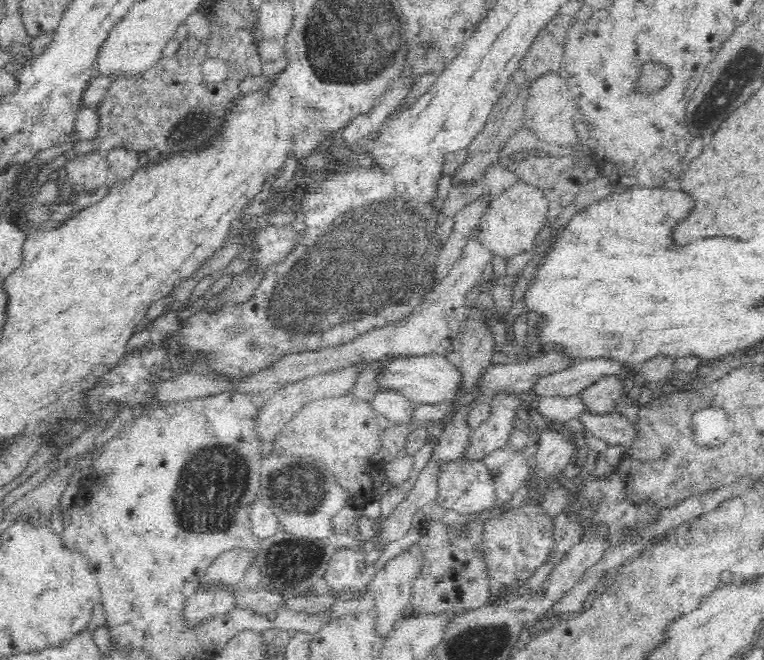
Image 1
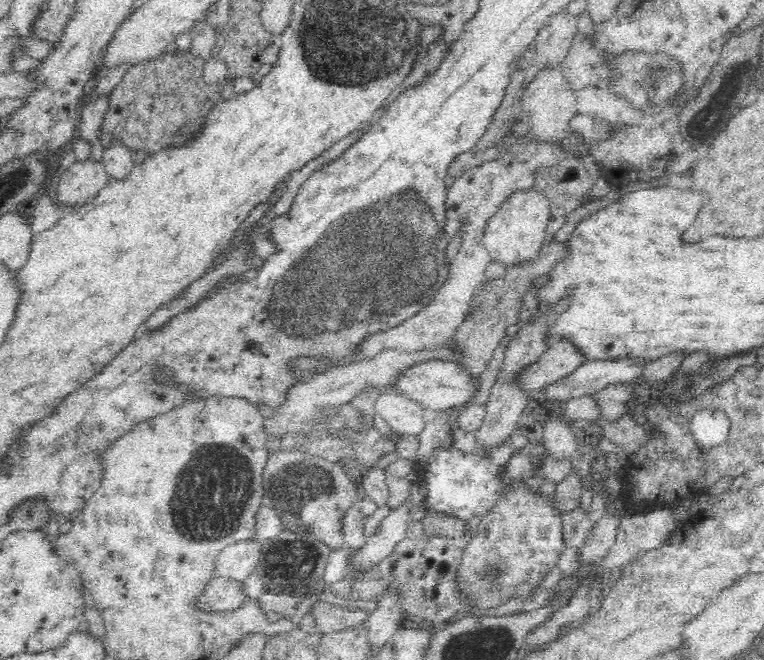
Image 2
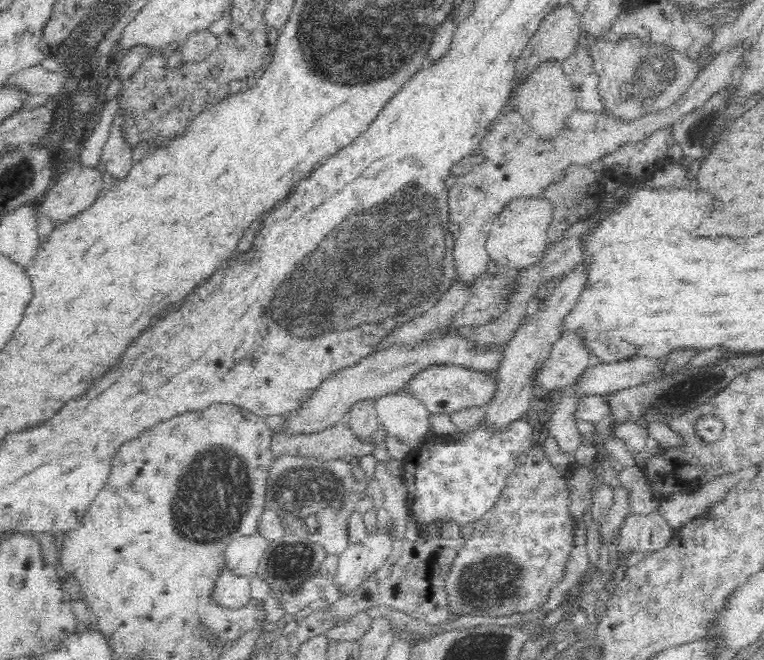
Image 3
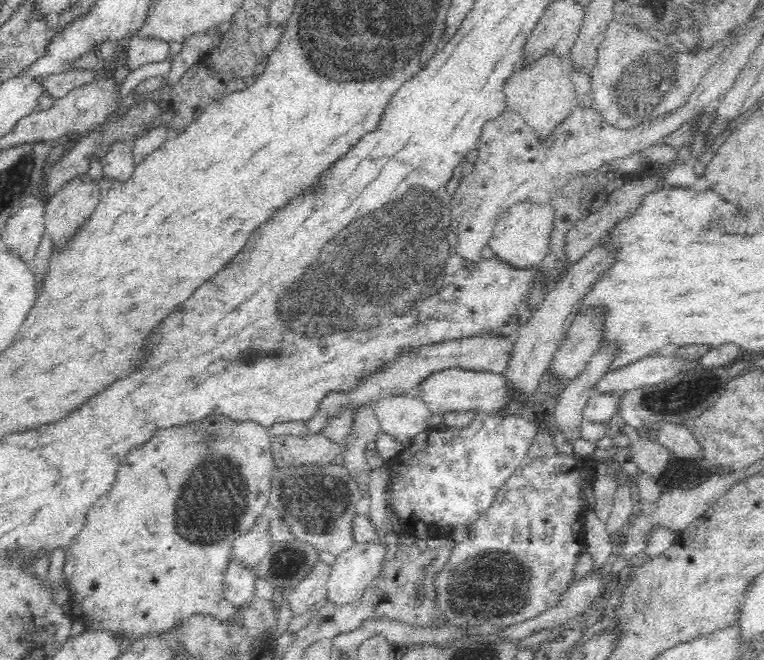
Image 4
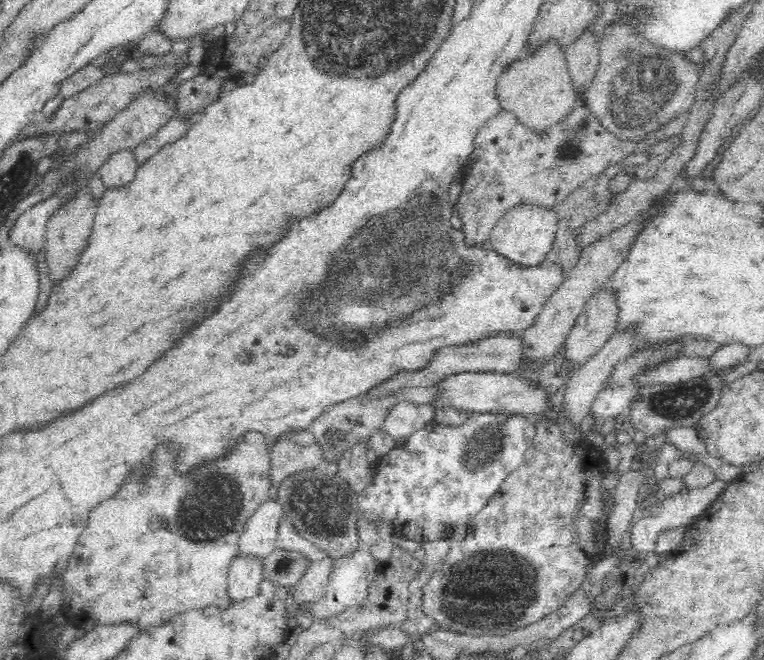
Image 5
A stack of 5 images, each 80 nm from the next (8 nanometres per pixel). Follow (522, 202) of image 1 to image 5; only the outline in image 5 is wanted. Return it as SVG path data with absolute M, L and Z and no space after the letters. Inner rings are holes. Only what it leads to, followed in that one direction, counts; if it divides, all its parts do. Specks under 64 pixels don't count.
M520 204L514 206L497 222L487 242L490 243L491 250L516 265L522 267L538 266L552 248L557 215L551 208L545 208L541 205Z

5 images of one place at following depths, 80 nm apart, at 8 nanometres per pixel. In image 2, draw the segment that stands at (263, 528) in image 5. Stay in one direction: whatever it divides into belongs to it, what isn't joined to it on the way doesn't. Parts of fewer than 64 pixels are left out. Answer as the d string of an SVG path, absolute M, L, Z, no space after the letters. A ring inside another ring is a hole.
M246 542L242 546L225 548L217 555L214 576L243 581L255 574L260 557L261 542Z

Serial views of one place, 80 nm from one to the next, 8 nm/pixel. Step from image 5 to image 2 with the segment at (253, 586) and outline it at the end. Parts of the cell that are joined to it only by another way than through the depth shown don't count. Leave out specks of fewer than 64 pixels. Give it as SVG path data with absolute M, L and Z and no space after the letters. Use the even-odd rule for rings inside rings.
M213 576L204 592L194 597L194 606L198 612L235 610L242 607L246 599L243 581Z

